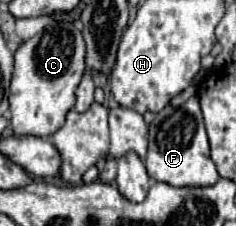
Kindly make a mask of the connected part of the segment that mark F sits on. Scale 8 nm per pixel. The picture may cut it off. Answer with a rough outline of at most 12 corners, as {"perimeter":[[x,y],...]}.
{"perimeter":[[197,94],[149,124],[145,164],[171,186],[219,174]]}

